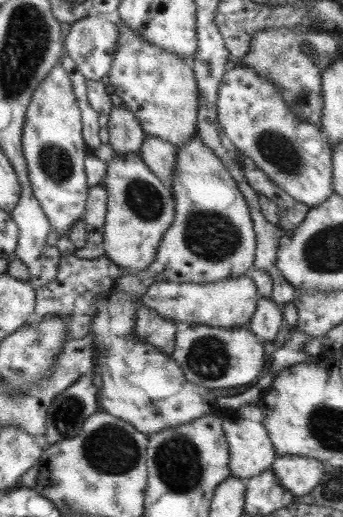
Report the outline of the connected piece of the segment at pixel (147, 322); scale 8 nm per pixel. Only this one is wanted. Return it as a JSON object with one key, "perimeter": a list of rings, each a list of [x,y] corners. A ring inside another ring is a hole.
{"perimeter":[[[143,305],[138,308],[136,316],[135,332],[139,342],[147,342],[147,345],[153,345],[155,349],[167,355],[172,354],[180,325],[173,321],[165,321],[163,317],[159,317],[156,310]]]}

